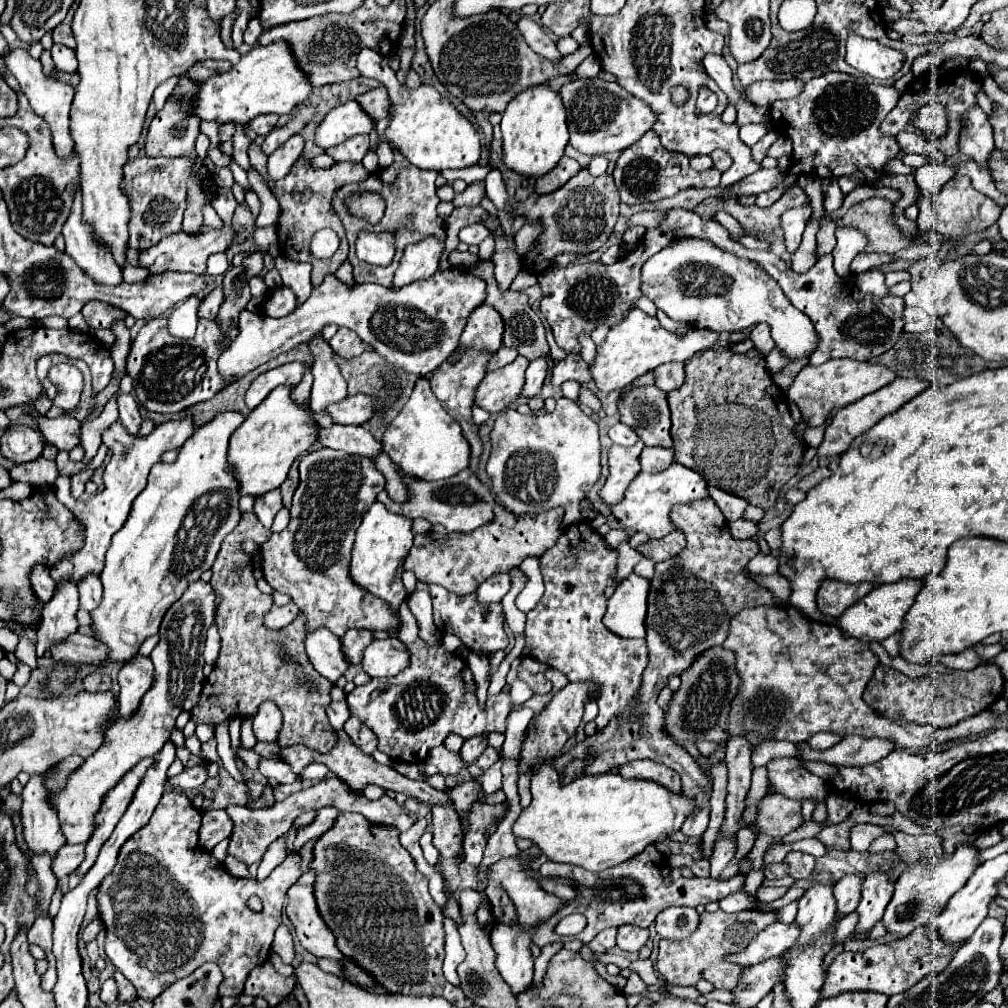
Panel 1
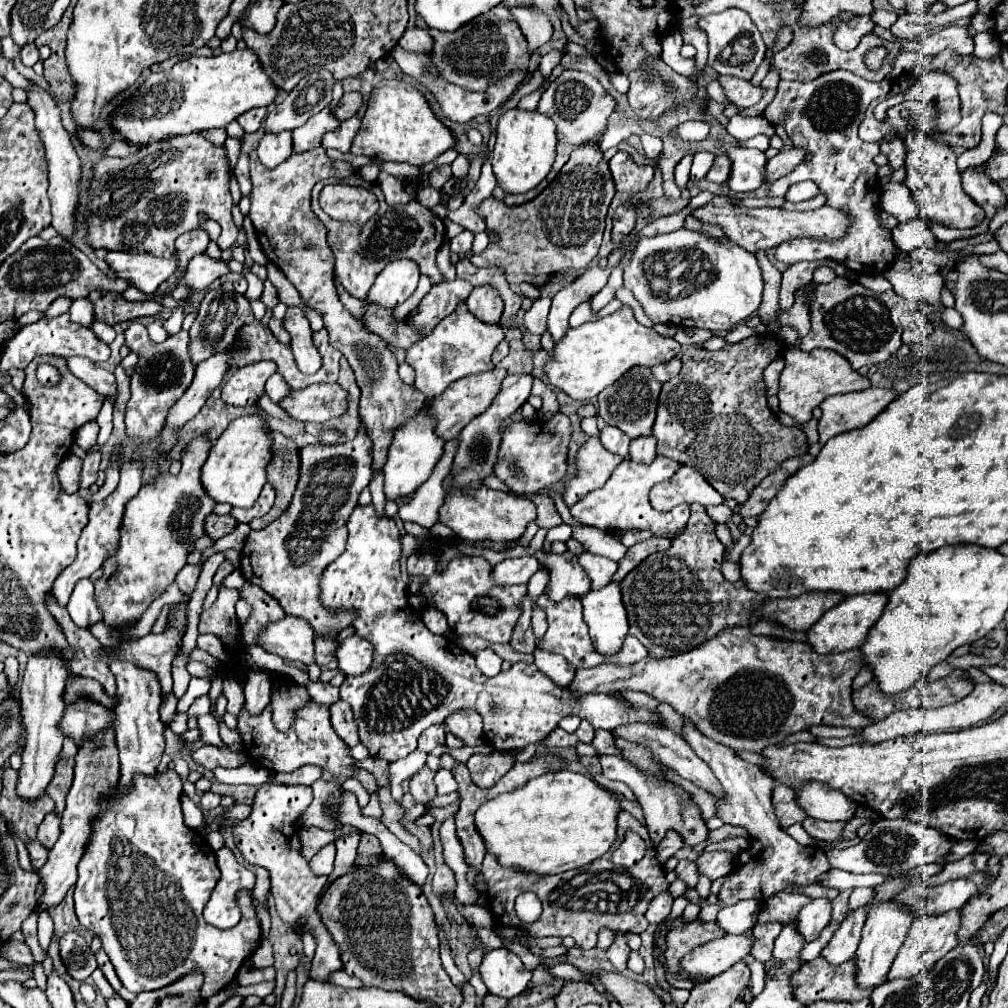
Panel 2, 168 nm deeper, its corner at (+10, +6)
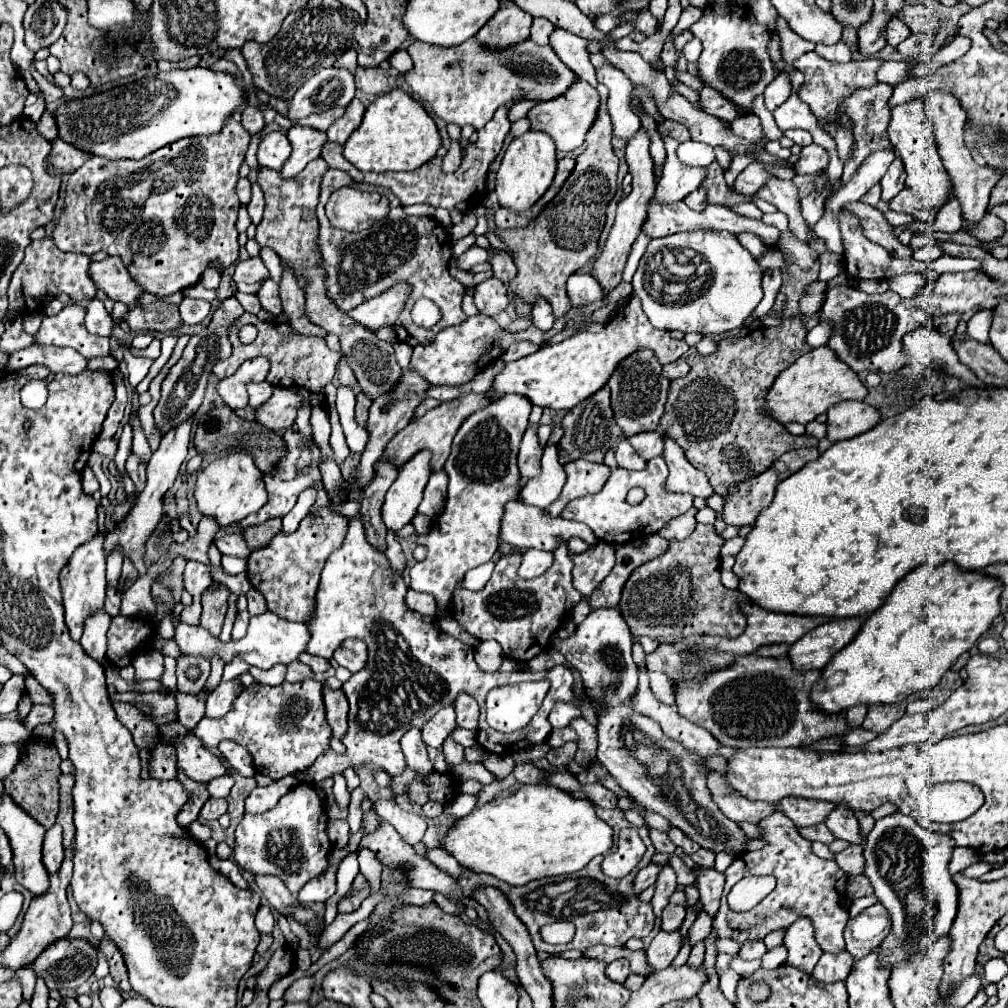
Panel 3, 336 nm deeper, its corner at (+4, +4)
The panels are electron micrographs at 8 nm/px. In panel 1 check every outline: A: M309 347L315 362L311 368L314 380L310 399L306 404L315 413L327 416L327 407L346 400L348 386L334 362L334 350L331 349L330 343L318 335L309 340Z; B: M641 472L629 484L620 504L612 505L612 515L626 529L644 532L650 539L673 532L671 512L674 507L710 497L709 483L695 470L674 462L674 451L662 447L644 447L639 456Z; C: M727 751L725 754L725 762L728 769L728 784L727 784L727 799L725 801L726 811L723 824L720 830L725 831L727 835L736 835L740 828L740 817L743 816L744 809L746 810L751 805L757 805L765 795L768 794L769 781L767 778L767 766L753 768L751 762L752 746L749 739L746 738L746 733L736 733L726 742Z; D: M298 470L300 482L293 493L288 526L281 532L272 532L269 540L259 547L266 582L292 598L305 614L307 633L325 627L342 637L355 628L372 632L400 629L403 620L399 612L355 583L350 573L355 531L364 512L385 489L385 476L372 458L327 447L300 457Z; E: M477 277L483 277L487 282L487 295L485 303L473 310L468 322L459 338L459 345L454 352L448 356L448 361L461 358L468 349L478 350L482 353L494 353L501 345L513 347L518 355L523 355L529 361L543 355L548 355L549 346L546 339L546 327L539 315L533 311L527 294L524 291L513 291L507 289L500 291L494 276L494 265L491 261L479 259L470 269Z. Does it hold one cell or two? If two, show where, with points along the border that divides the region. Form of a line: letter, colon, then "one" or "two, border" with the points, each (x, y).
A: one
B: two, border (673, 460), (661, 471), (655, 473), (642, 471)
C: two, border (754, 768), (750, 772), (749, 788), (743, 801), (744, 808)
D: one
E: two, border (485, 303), (490, 305), (501, 317), (503, 323), (502, 344)

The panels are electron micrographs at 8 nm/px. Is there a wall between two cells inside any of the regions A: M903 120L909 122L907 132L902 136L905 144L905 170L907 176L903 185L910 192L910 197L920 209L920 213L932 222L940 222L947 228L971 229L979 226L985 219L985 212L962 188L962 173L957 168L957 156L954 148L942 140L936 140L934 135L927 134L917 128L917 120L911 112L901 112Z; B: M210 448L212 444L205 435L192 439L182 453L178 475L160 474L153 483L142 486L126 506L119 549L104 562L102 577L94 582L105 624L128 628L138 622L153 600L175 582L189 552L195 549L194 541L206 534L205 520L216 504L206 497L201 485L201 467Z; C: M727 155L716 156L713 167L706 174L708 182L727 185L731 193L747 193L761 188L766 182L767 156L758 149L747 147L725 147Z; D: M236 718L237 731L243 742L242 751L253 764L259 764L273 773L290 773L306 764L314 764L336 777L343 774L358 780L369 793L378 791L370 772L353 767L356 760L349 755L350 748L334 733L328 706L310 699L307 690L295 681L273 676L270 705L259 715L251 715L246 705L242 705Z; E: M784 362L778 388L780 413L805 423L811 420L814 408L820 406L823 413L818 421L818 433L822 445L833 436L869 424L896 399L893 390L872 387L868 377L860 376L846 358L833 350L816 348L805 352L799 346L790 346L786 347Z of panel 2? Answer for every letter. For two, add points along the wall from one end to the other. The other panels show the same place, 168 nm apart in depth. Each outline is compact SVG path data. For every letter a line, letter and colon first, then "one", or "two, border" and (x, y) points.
A: one
B: one
C: two, border (728, 154), (731, 159), (731, 173), (725, 182), (726, 184)
D: two, border (309, 698), (293, 712), (292, 723), (286, 730), (280, 730), (272, 722), (270, 705)
E: two, border (871, 387), (829, 395), (820, 405)

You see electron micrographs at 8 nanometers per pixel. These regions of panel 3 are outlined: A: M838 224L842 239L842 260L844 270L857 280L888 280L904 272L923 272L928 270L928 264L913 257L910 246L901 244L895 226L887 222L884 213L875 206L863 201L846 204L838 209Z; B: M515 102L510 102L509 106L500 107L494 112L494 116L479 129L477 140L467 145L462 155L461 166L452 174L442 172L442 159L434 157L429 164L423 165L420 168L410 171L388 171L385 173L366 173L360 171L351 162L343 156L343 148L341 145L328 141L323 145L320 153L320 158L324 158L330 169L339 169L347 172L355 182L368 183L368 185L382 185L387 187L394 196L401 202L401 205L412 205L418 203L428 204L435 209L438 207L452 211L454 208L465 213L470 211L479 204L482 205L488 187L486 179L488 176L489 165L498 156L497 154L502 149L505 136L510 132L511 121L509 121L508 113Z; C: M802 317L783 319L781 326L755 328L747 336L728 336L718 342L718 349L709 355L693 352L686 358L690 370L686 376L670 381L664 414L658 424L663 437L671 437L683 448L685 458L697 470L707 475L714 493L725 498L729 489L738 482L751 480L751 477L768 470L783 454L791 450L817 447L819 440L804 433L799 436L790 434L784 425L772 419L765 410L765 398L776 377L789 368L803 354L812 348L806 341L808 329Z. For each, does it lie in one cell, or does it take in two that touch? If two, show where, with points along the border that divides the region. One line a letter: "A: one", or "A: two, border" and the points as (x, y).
A: two, border (845, 209), (859, 219), (863, 234), (868, 239), (879, 243), (892, 255), (912, 257)
B: one
C: one

